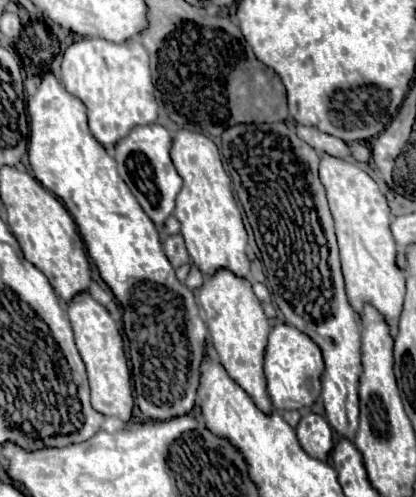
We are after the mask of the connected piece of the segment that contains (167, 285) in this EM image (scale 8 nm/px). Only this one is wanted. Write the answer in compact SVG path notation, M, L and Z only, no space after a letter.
M44 71L40 85L36 93L28 97L26 107L30 117L28 161L34 171L34 177L58 199L62 199L78 225L88 255L96 263L100 277L110 285L116 299L124 307L124 333L130 341L136 405L140 407L144 417L154 421L168 421L172 417L190 413L196 403L196 389L200 377L198 367L204 357L204 339L208 335L194 293L176 279L174 267L162 251L162 243L158 231L154 229L154 223L142 211L140 203L118 175L114 157L90 133L84 103L78 97L70 95L52 71Z

